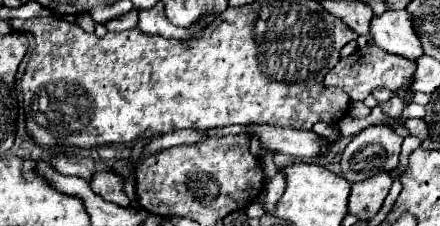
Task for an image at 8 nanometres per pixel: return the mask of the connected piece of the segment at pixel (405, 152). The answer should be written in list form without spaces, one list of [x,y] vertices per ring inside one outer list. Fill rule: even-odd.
[[[406,136],[406,138],[404,138],[402,152],[400,152],[400,164],[398,164],[398,168],[392,172],[392,180],[400,178],[400,176],[404,174],[404,170],[408,168],[408,158],[410,158],[410,154],[412,154],[416,148],[420,148],[420,144],[422,144],[422,140],[416,138],[416,136]]]

